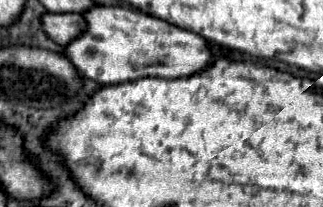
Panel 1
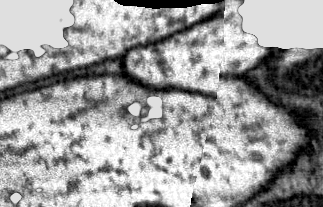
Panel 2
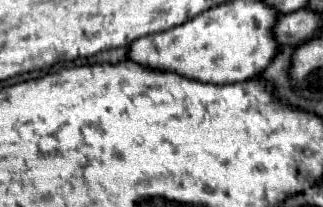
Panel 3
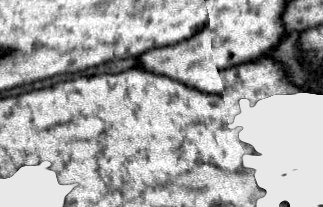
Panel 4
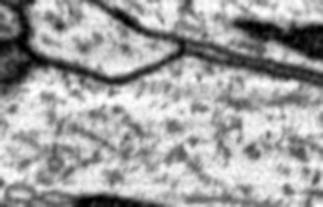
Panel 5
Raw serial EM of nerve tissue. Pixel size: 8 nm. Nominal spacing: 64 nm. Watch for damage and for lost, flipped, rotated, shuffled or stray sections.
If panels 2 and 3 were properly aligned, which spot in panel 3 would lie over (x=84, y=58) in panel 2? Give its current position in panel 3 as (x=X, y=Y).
(x=86, y=47)

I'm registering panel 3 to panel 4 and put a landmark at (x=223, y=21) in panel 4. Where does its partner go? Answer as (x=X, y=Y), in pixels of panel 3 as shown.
(x=227, y=33)

